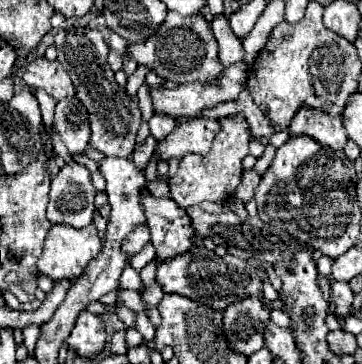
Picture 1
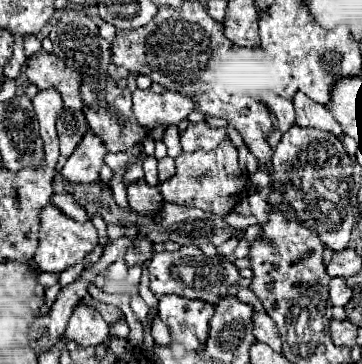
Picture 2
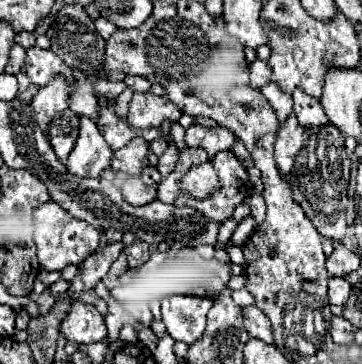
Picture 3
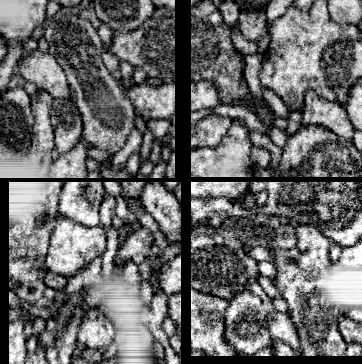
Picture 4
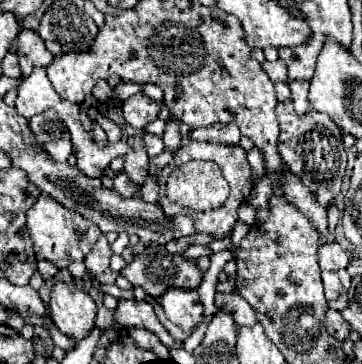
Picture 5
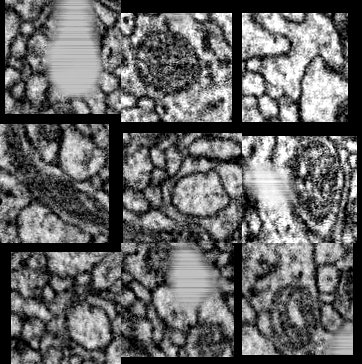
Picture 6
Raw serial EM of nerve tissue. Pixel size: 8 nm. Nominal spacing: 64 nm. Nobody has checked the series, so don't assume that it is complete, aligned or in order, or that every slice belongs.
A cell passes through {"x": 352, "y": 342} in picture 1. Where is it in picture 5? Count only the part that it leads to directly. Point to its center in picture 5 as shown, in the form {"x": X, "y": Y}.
{"x": 336, "y": 327}

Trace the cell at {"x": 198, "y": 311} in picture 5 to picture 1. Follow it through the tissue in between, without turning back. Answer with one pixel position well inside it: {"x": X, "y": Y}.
{"x": 195, "y": 331}

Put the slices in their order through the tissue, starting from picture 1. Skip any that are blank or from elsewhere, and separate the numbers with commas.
1, 4, 2, 3, 6, 5

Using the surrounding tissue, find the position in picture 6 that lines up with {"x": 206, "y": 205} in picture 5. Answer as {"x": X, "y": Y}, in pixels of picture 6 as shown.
{"x": 208, "y": 217}

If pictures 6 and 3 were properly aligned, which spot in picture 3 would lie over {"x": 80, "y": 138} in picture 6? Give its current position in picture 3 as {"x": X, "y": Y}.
{"x": 92, "y": 136}

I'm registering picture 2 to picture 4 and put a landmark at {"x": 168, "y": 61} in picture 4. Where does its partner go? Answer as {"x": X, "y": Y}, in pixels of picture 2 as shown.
{"x": 175, "y": 65}

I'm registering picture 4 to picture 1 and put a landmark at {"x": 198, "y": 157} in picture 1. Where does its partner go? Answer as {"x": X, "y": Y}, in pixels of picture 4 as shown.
{"x": 207, "y": 151}

